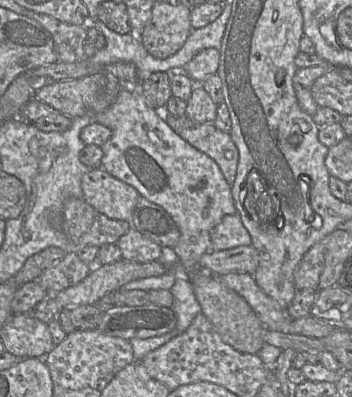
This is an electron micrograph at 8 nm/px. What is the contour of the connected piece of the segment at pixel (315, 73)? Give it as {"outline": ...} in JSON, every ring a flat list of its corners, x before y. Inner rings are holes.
{"outline":[[328,63,319,66,307,68,298,68,293,77,293,88,298,101,299,107,313,116,319,106,314,101,311,93,311,87,316,79,327,73,332,67]]}

